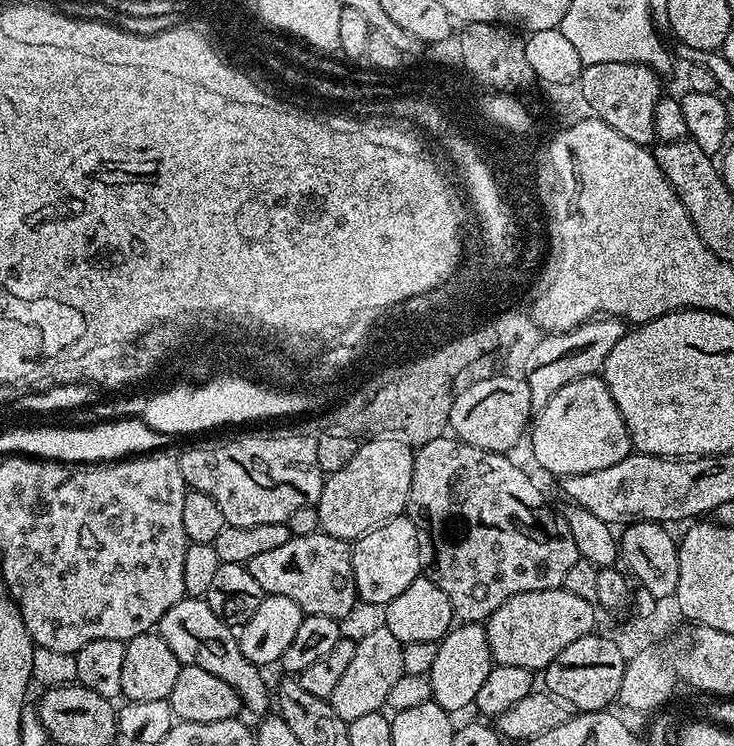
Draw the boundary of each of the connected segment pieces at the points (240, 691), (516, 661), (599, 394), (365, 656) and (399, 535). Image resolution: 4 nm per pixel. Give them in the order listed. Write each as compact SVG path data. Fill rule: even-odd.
M185 598L180 600L166 614L162 614L158 625L160 637L174 650L176 657L180 659L181 665L198 666L214 678L222 678L234 686L234 690L240 696L241 705L252 712L264 714L268 708L268 684L264 681L261 665L250 662L246 654L242 654L237 633L233 625L226 623L214 610L210 610L207 599Z
M562 586L514 594L486 621L492 659L496 664L543 670L570 646L570 642L595 629L592 627L596 624L596 612L598 608L593 601L577 598Z
M587 376L562 386L535 417L530 428L532 456L556 478L606 470L614 462L622 462L632 451L628 427L614 402L606 382L599 376Z
M377 626L373 632L368 632L364 637L359 637L354 658L350 658L350 666L342 674L338 686L334 686L334 694L330 697L330 703L334 714L338 718L350 721L354 718L362 718L362 714L379 712L387 705L390 690L394 690L394 682L404 675L402 666L402 650L404 645L390 630L383 626Z
M407 515L395 516L374 530L360 537L351 545L352 569L356 579L356 595L368 604L387 606L410 582L421 575L420 544L422 548L422 533L416 523Z

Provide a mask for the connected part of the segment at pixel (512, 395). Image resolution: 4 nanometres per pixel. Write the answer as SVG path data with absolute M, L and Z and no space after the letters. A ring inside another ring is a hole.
M493 378L488 383L469 388L468 392L456 401L449 425L457 440L464 440L470 446L478 446L482 450L508 454L523 436L525 439L533 416L527 380L517 382L507 378Z

